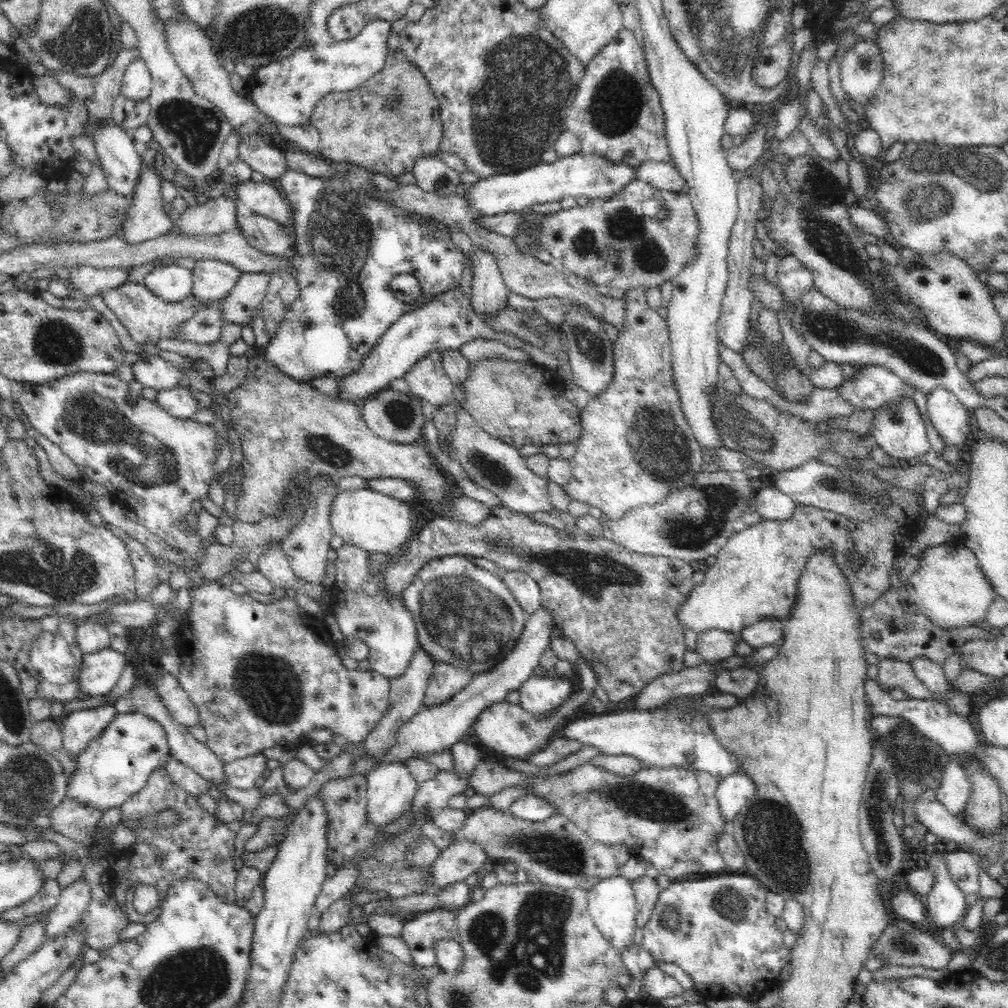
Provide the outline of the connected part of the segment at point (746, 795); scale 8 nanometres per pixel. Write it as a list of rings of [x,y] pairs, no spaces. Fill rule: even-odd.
[[[736,771],[725,776],[717,786],[716,798],[720,805],[720,813],[726,822],[731,822],[740,807],[754,794],[756,794],[756,785],[744,771]]]

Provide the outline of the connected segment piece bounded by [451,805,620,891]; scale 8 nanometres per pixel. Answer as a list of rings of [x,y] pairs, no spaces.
[[[486,805],[472,810],[451,837],[481,846],[490,864],[512,862],[518,869],[523,868],[527,873],[534,874],[540,883],[563,889],[589,891],[599,880],[620,875],[617,874],[620,865],[616,862],[612,848],[592,840],[560,813],[554,813],[540,822],[530,822]]]

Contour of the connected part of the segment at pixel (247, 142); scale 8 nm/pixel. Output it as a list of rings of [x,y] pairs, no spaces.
[[[258,132],[252,134],[240,134],[238,144],[238,159],[247,162],[252,168],[264,174],[266,180],[280,178],[286,168],[289,168],[285,159],[285,153],[270,144]]]

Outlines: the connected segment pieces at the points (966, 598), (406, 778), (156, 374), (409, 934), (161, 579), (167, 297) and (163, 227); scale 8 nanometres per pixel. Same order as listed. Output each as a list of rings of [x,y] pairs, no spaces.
[[[958,542],[928,547],[927,551],[928,556],[922,556],[920,566],[904,584],[912,604],[930,622],[942,628],[965,627],[985,620],[990,604],[996,600],[996,593],[982,574],[975,554]]]
[[[390,763],[366,774],[367,826],[384,827],[410,810],[417,784],[403,763]]]
[[[138,354],[138,358],[131,364],[131,367],[135,380],[140,382],[143,388],[154,388],[156,391],[178,387],[178,381],[182,374],[182,370],[178,366],[173,366],[158,355]]]
[[[431,909],[406,918],[400,938],[419,967],[434,967],[436,940],[454,940],[458,934],[454,910]]]
[[[131,538],[121,540],[130,551],[130,563],[135,570],[137,599],[149,599],[154,588],[157,588],[158,584],[166,583],[172,572],[162,568],[142,543]]]
[[[158,266],[144,278],[144,284],[166,302],[180,302],[191,296],[192,273],[184,266]]]
[[[154,165],[141,166],[127,219],[121,226],[126,243],[141,243],[166,234],[172,228],[173,220],[164,211],[166,203],[160,197],[162,180]]]

